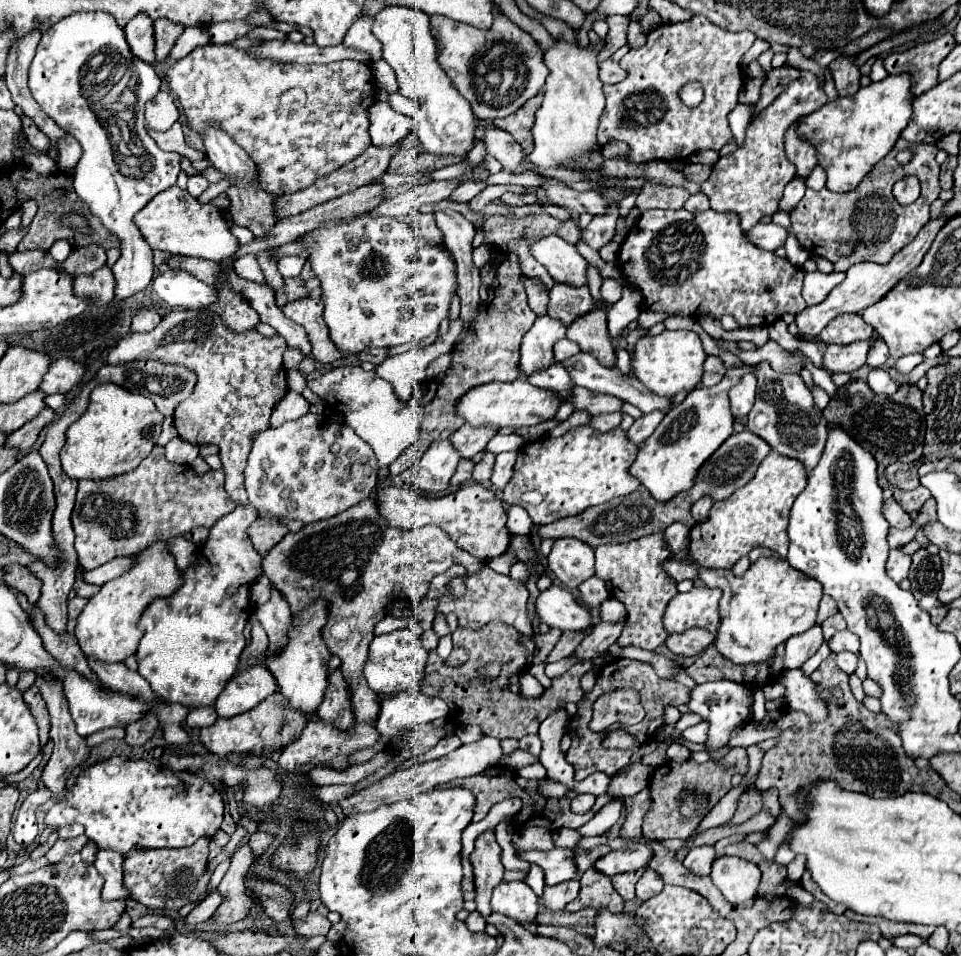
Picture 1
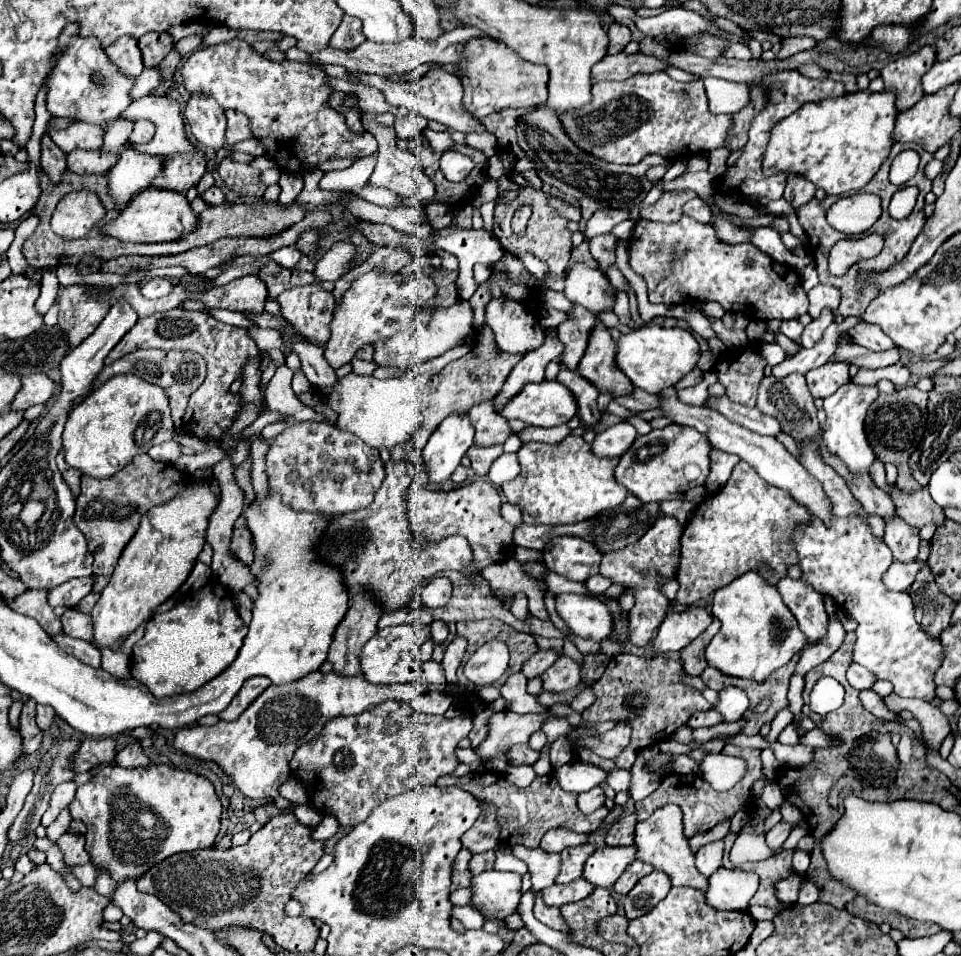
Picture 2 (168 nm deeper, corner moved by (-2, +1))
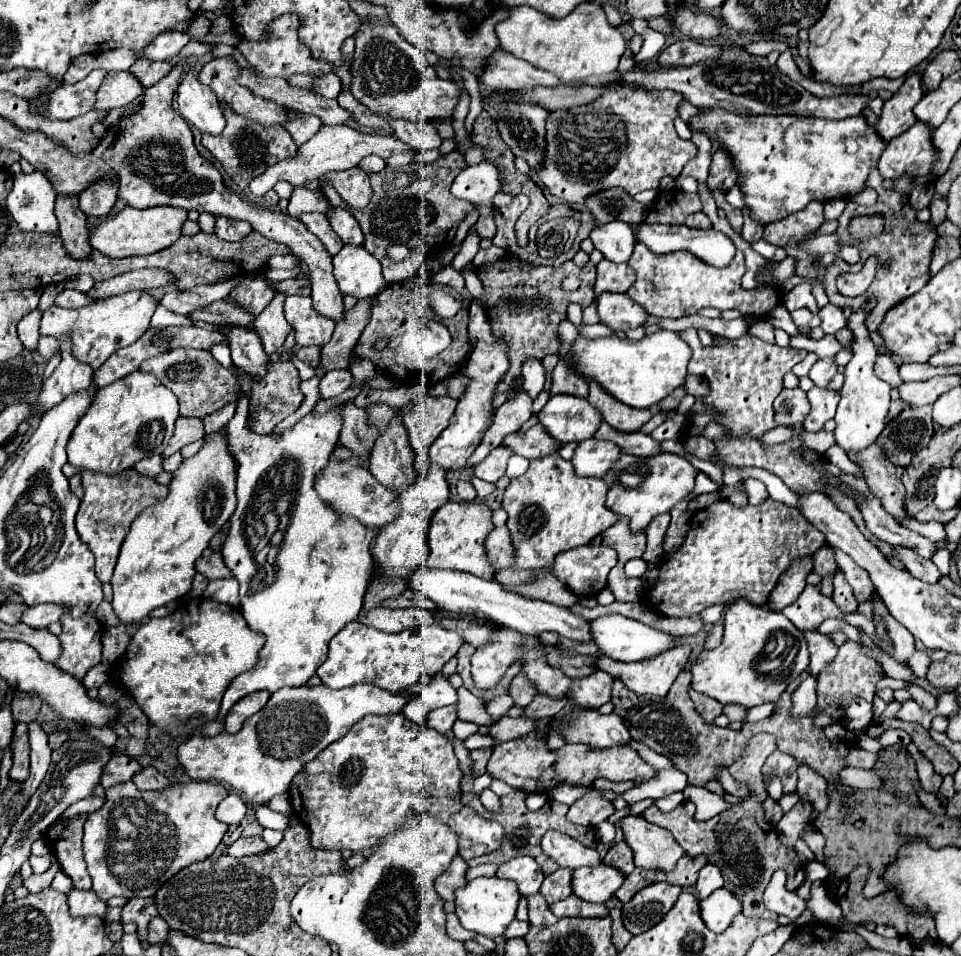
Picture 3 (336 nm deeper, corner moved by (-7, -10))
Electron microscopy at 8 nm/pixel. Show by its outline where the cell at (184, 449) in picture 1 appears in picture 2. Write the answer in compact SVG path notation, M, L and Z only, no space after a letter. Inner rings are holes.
M167 441L167 443L159 443L159 445L153 445L147 453L151 459L155 461L161 461L161 463L175 463L177 457L181 455L179 451L179 443L177 441Z

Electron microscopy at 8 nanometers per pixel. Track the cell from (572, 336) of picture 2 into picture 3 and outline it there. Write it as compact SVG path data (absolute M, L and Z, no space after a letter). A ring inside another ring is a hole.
M558 364L552 372L552 394L572 394L572 396L580 396L586 398L588 396L588 380L580 380L580 376L572 376L572 372L568 372L568 368L564 368L564 364Z

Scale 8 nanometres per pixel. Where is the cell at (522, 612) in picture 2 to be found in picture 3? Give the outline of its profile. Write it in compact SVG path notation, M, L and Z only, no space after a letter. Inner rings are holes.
M680 644L676 648L670 648L668 652L662 652L660 656L654 656L652 660L640 660L640 662L616 662L608 656L596 656L594 660L594 670L604 670L608 674L612 674L614 678L620 678L630 690L634 690L638 696L666 696L672 682L676 680L676 676L684 670L688 658L692 654L692 646L690 644Z

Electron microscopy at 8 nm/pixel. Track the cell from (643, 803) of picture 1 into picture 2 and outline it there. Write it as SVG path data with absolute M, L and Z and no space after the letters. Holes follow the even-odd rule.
M635 813L625 815L623 819L617 819L605 833L605 843L611 847L629 847L633 845L633 833L635 833L637 817Z

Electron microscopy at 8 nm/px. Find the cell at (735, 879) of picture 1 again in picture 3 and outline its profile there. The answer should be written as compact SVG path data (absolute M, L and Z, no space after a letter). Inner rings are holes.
M718 888L712 896L708 896L706 900L700 900L700 908L702 908L700 912L702 920L716 934L724 932L732 924L734 916L742 912L740 898L736 898L726 888Z

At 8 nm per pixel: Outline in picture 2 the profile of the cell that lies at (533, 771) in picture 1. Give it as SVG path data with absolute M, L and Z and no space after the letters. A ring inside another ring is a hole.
M529 765L507 767L507 769L503 771L503 775L505 775L505 779L507 779L511 785L515 785L515 787L519 787L519 789L529 787L531 781L537 777L535 771L533 771L533 767L529 767Z

